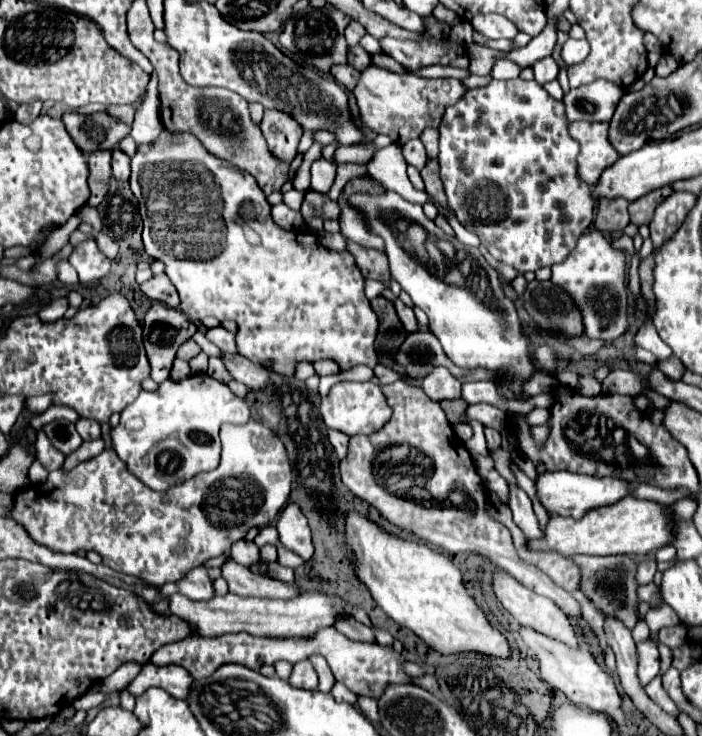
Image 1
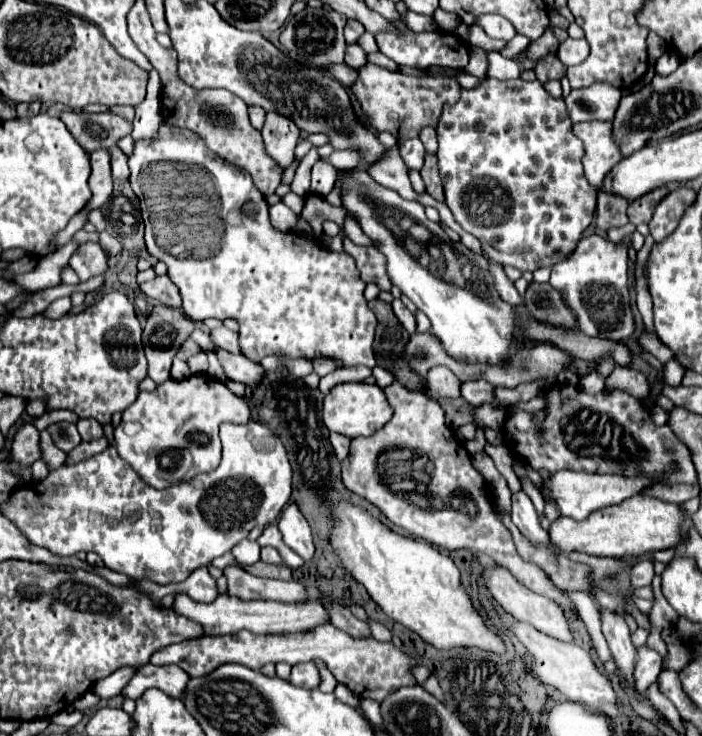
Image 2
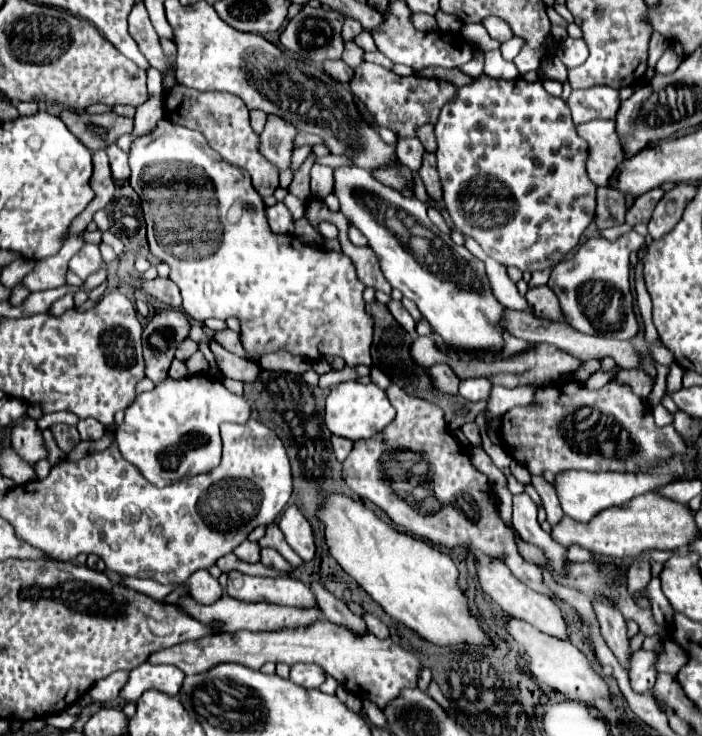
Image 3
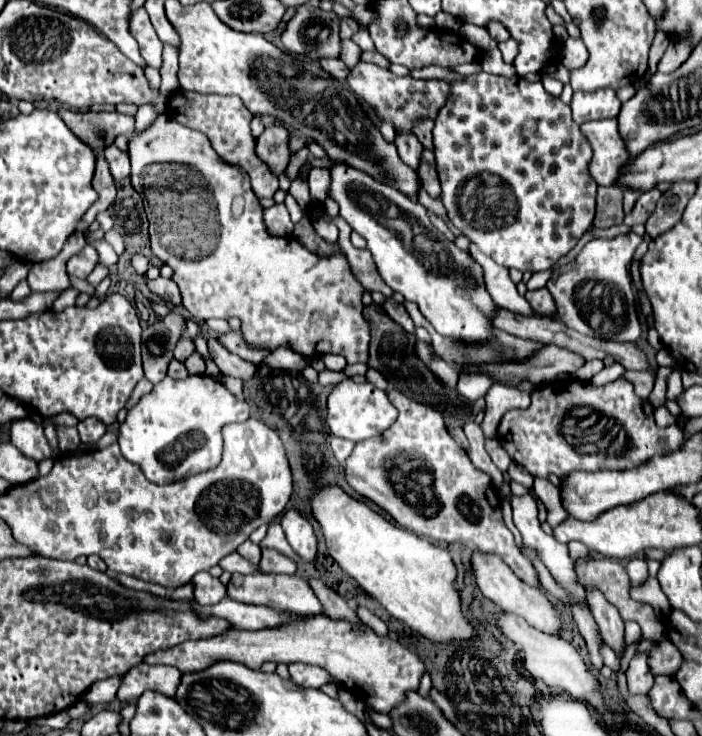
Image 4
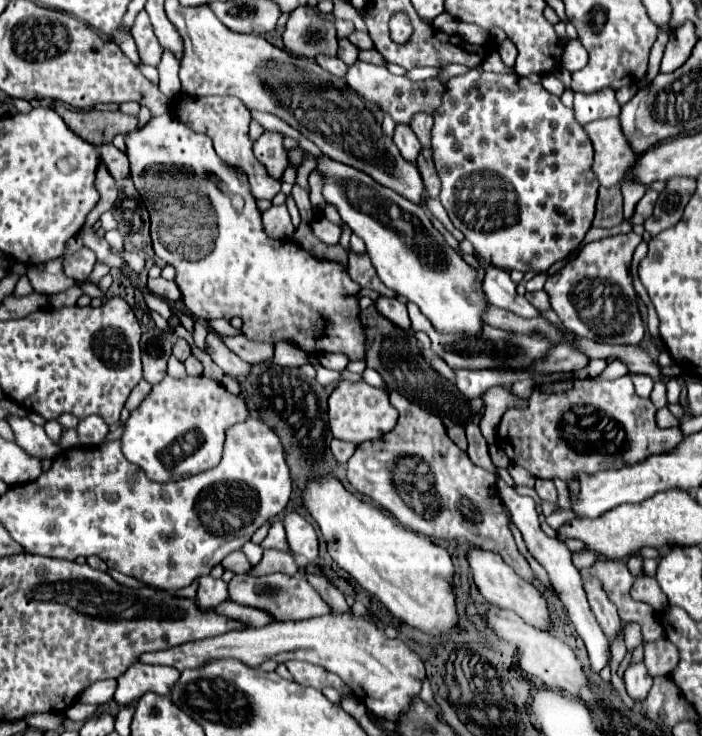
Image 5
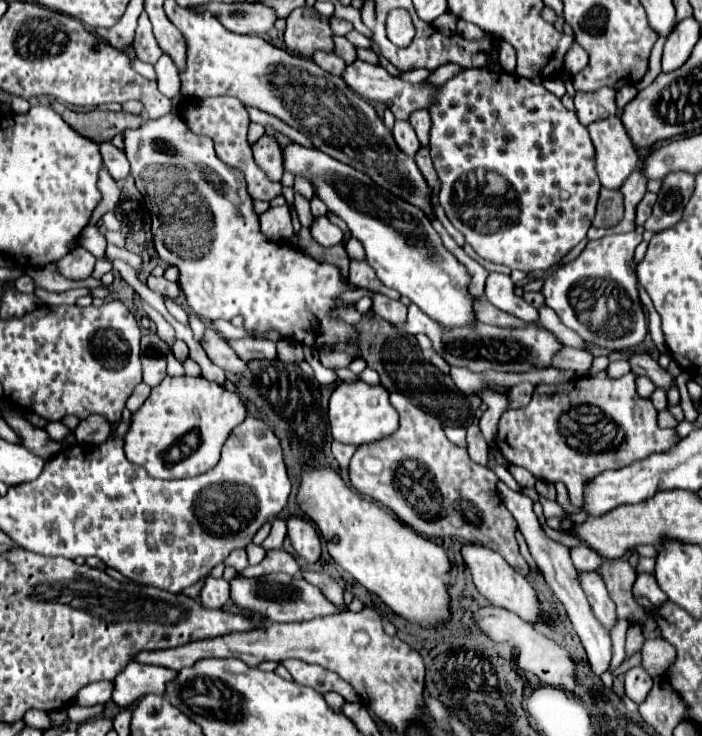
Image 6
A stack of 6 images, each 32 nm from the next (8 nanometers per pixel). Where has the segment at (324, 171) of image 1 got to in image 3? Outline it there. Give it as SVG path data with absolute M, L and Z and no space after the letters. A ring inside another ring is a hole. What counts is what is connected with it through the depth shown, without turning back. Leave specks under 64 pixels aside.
M314 164L312 168L312 180L310 180L310 190L312 198L324 200L334 188L334 170L324 164Z

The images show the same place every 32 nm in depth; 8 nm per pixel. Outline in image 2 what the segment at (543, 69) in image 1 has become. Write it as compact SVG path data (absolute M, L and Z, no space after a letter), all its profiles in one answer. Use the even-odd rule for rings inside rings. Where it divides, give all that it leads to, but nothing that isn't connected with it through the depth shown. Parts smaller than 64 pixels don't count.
M554 54L536 62L536 80L542 84L548 80L560 80L560 76L564 72L566 72L566 68L560 64L560 60Z

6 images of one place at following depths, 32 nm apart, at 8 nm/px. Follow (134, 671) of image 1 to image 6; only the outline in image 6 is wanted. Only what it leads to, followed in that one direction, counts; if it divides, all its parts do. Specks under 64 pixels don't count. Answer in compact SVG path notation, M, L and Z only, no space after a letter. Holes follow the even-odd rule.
M112 682L88 684L74 696L74 704L80 704L80 706L106 704L110 700L110 690L112 690Z

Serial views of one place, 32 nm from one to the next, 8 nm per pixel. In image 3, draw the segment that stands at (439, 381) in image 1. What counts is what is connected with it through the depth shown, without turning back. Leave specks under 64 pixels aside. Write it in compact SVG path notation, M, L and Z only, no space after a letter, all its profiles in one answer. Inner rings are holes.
M446 364L432 366L432 368L428 370L428 374L430 374L430 380L432 380L432 386L434 386L438 392L442 392L442 394L452 394L452 396L458 394L458 384L460 384L460 380L458 380L458 376L456 376Z

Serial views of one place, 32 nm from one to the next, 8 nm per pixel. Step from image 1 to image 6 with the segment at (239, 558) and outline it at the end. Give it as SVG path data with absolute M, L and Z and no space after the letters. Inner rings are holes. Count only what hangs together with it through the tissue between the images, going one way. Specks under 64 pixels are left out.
M248 544L246 546L246 554L248 554L248 560L250 560L250 566L254 566L254 564L258 564L262 558L264 558L264 554L266 554L266 550L262 548L262 546L256 546L256 544Z

